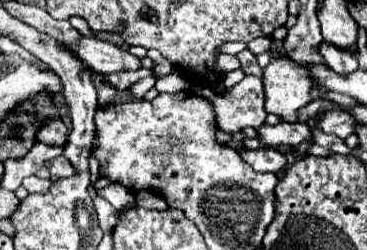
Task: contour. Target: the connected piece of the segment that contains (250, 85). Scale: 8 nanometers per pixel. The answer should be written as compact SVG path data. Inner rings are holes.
M245 76L225 94L211 94L211 102L219 116L219 128L231 134L247 126L259 128L267 118L263 106L263 80L257 76Z

